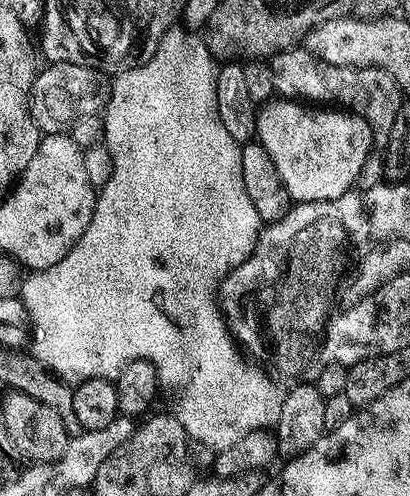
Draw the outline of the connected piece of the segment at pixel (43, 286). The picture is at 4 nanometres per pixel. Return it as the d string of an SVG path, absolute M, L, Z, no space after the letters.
M185 27L170 28L159 39L156 55L152 55L152 59L148 59L148 63L137 65L135 69L119 72L113 78L110 100L104 108L106 125L104 144L112 155L112 163L114 164L112 179L108 179L107 185L102 187L97 194L92 223L88 223L84 235L80 235L80 239L72 247L72 251L68 251L68 255L64 255L64 259L60 259L60 263L56 263L52 267L33 270L23 280L20 294L23 307L26 308L28 333L31 338L34 336L32 355L40 363L44 363L55 377L61 377L67 383L77 383L88 379L104 379L105 377L114 379L117 378L118 373L128 361L150 361L152 367L156 367L158 372L158 384L161 392L163 394L170 393L170 401L174 404L172 415L178 420L180 427L184 427L187 438L190 441L204 443L204 447L215 451L232 447L250 431L277 426L284 396L283 390L281 388L278 390L274 386L275 378L261 364L255 363L253 360L251 360L252 362L245 361L242 358L243 350L240 348L220 304L222 281L236 267L240 267L240 263L244 263L248 259L248 255L252 255L258 242L258 234L264 228L264 222L260 219L256 207L252 207L252 199L248 199L248 191L244 188L241 170L242 145L236 139L232 139L232 135L228 135L228 131L224 131L224 123L220 123L220 115L216 105L217 78L216 58L210 53L205 40L197 32Z

